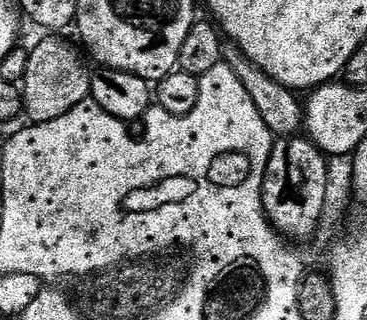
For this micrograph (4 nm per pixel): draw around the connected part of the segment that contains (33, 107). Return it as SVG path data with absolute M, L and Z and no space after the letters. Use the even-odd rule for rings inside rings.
M42 40L26 60L26 77L20 80L20 91L27 121L43 124L68 114L90 95L90 72L78 52L62 40Z

